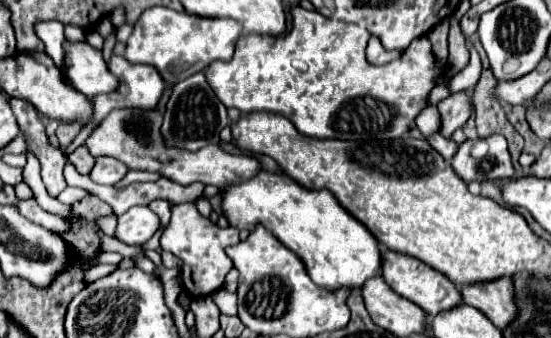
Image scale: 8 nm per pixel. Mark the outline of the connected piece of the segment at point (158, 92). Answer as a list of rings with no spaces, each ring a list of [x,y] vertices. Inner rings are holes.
[[[111,56],[111,60],[109,60],[107,66],[109,66],[111,74],[115,74],[115,76],[119,78],[121,86],[119,86],[115,92],[111,92],[111,94],[101,94],[101,96],[91,98],[95,116],[93,116],[91,124],[79,132],[79,138],[75,138],[75,142],[67,148],[67,154],[71,154],[77,146],[81,146],[81,144],[85,142],[85,138],[93,132],[93,128],[95,128],[111,110],[115,110],[115,108],[141,108],[141,110],[153,110],[153,108],[159,104],[159,98],[163,96],[163,92],[165,92],[165,88],[167,88],[167,84],[165,84],[163,78],[159,76],[159,72],[157,72],[155,68],[147,66],[147,64],[131,64],[131,62],[127,62],[123,56]]]

